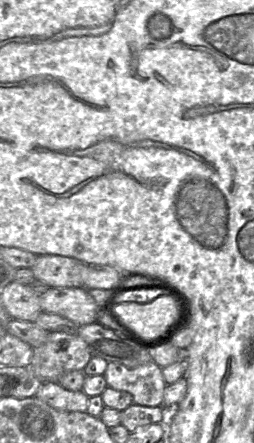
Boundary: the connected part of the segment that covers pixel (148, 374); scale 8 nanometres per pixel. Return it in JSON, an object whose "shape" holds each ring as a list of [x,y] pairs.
{"shape":[[[153,361],[135,368],[109,362],[103,376],[108,387],[130,393],[136,405],[156,407],[163,404],[166,383],[162,368]]]}

